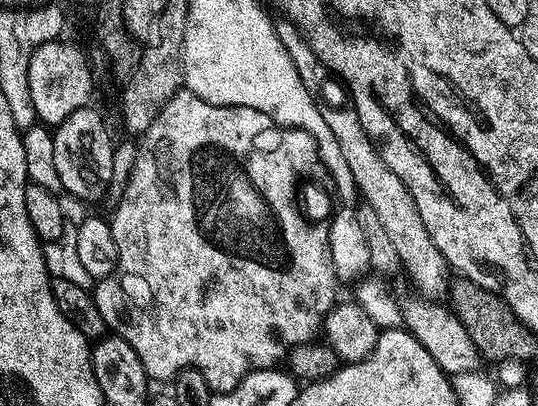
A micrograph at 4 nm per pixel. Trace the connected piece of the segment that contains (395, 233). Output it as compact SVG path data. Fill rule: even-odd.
M321 105L322 120L334 132L338 146L342 148L342 156L346 156L346 164L356 181L356 188L361 199L378 216L382 228L386 228L394 249L398 252L398 260L405 275L412 277L412 282L421 290L428 300L440 300L450 290L450 267L447 260L438 252L438 244L430 240L430 232L426 232L426 224L422 224L422 216L418 216L418 208L402 180L390 172L390 168L376 151L376 146L370 140L368 133L362 128L355 110L340 106Z

